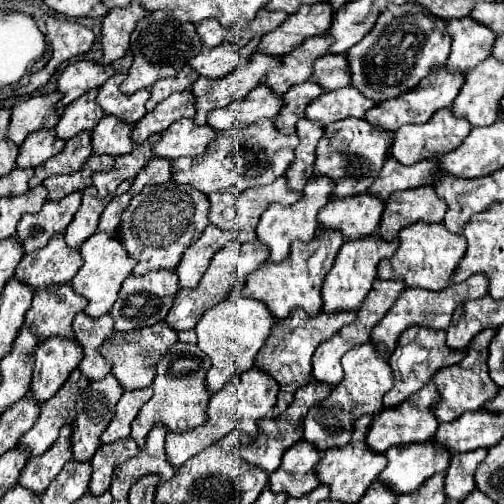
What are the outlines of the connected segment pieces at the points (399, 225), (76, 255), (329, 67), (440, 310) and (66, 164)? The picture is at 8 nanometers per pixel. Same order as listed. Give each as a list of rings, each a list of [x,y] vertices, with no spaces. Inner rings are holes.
[[[434,186],[394,192],[382,214],[380,236],[394,240],[402,228],[412,226],[414,222],[442,222],[446,210],[448,204],[434,192]]]
[[[54,234],[42,250],[24,254],[16,266],[14,278],[30,284],[34,290],[54,288],[70,282],[80,266],[80,252],[76,248],[70,248],[64,242],[62,234]]]
[[[326,54],[314,62],[312,80],[326,90],[336,90],[350,84],[350,70],[346,54]]]
[[[474,274],[470,276],[468,280],[460,282],[460,284],[450,284],[448,288],[444,288],[442,292],[434,292],[434,290],[424,290],[424,288],[406,288],[398,300],[394,302],[394,306],[390,308],[390,312],[378,322],[378,326],[374,328],[372,332],[372,342],[378,346],[378,350],[382,354],[390,354],[392,348],[396,346],[396,340],[398,336],[410,328],[412,324],[418,324],[418,326],[430,326],[434,330],[446,330],[450,326],[450,320],[452,320],[452,312],[456,310],[458,304],[466,302],[466,300],[476,300],[476,298],[482,298],[488,294],[488,280],[486,276],[482,274]]]
[[[82,132],[76,134],[74,138],[70,138],[66,142],[66,148],[52,156],[48,162],[40,164],[38,168],[34,168],[34,176],[30,178],[30,188],[36,188],[42,184],[44,178],[54,176],[54,174],[70,174],[74,170],[80,170],[82,164],[86,162],[86,158],[92,154],[92,144],[90,144],[90,132]]]

